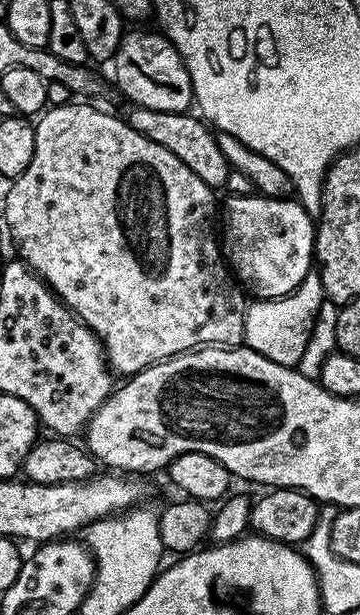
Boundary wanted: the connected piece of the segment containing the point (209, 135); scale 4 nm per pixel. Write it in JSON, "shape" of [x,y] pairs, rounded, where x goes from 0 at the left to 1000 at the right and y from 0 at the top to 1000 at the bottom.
{"shape":[[[383,174],[361,179],[353,185],[356,200],[367,210],[386,213],[386,220],[419,226],[419,233],[442,233],[442,239],[464,239],[486,259],[519,265],[519,272],[531,272],[531,278],[542,278],[542,285],[553,285],[553,291],[564,291],[583,307],[603,311],[622,302],[642,280],[636,267],[631,259],[619,259],[619,246],[608,246],[603,216],[556,189],[533,190],[536,184],[525,180],[489,184]]]}

